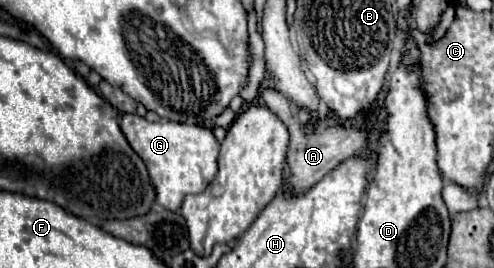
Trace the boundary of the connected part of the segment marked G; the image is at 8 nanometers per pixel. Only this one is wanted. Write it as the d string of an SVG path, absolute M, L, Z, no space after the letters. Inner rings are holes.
M122 114L120 128L130 148L144 160L156 188L156 202L164 208L178 210L184 196L202 192L214 180L220 144L210 128L172 120L148 122L138 114Z

